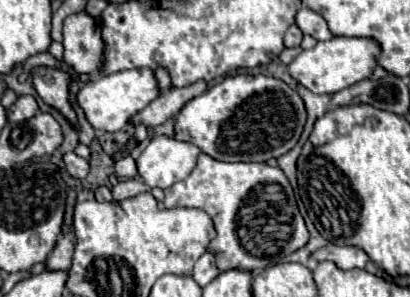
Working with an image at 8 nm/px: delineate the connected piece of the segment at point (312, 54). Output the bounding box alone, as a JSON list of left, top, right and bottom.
[288,38,380,94]

